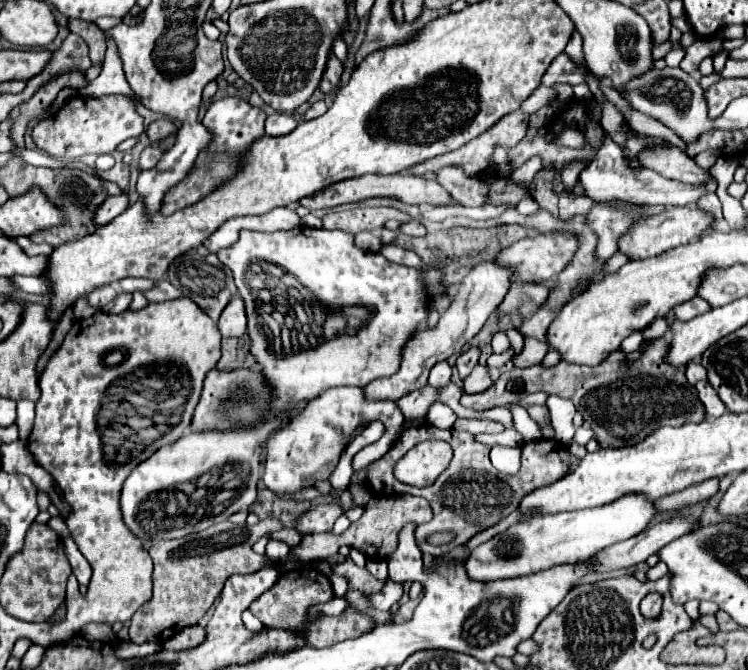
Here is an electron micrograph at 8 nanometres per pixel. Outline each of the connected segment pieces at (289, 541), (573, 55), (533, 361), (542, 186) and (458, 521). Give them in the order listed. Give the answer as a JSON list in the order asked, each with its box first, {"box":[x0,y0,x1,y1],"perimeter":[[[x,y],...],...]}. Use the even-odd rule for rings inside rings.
[{"box":[266,528,302,549],"perimeter":[[[292,528],[292,529],[282,529],[280,531],[276,531],[270,534],[267,534],[266,537],[269,539],[277,539],[283,542],[286,542],[286,544],[292,549],[293,547],[297,546],[302,536],[300,536],[299,532]]]},{"box":[566,31,586,69],"perimeter":[[[576,31],[574,37],[570,39],[570,45],[566,47],[566,53],[568,53],[568,57],[570,57],[578,67],[586,69],[586,65],[584,65],[584,53],[582,53],[582,37],[580,37],[578,31]]]},{"box":[514,337,548,367],"perimeter":[[[526,337],[526,343],[524,343],[524,349],[518,357],[514,357],[514,365],[518,367],[530,367],[530,365],[538,365],[544,355],[548,353],[548,343],[542,343],[542,341],[536,341],[532,337]]]},{"box":[530,169,558,217],"perimeter":[[[542,169],[534,175],[532,179],[532,187],[530,187],[530,195],[538,201],[540,207],[550,209],[550,213],[554,213],[554,217],[558,217],[558,195],[554,193],[554,169]]]},{"box":[370,425,580,555],"perimeter":[[[424,425],[420,427],[410,427],[404,429],[400,433],[400,437],[396,439],[396,443],[392,445],[392,449],[376,463],[372,463],[370,469],[370,489],[374,495],[418,495],[424,497],[430,507],[434,509],[434,519],[422,527],[416,529],[416,539],[418,539],[418,547],[422,553],[430,553],[430,555],[442,555],[438,545],[430,545],[426,543],[426,539],[432,533],[458,533],[462,535],[462,543],[466,543],[470,537],[474,537],[476,533],[492,527],[494,523],[498,523],[500,519],[504,519],[508,505],[514,505],[514,509],[520,505],[522,497],[528,495],[530,491],[550,485],[554,481],[558,481],[560,477],[564,477],[566,473],[570,473],[572,469],[576,469],[576,465],[580,463],[576,457],[572,457],[568,453],[568,449],[562,443],[556,441],[540,441],[536,445],[524,445],[524,457],[522,457],[522,469],[518,471],[518,475],[514,477],[506,477],[502,473],[498,473],[492,463],[490,463],[490,447],[482,445],[478,441],[472,439],[470,433],[466,431],[456,431],[452,429],[452,437],[448,439],[448,443],[454,447],[454,459],[450,463],[450,467],[440,475],[440,479],[430,485],[430,487],[410,487],[406,483],[400,483],[394,473],[392,467],[394,463],[408,451],[412,449],[416,443],[424,441]]]}]

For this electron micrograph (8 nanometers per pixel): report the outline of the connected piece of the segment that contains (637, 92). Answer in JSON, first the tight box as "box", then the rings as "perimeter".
{"box":[626,67,714,143],"perimeter":[[[680,67],[652,69],[650,73],[646,73],[646,77],[638,77],[630,81],[630,93],[626,93],[626,97],[630,97],[630,103],[636,111],[666,125],[684,143],[694,143],[702,133],[714,129],[714,119],[708,117],[708,105],[700,81],[694,79],[694,75],[684,73]]]}

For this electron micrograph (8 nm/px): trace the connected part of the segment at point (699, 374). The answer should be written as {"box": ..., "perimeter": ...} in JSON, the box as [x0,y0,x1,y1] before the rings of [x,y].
{"box":[686,361,706,385],"perimeter":[[[692,361],[692,363],[688,365],[688,369],[686,369],[686,377],[688,377],[688,381],[690,381],[692,385],[696,385],[698,381],[706,381],[706,369],[704,369],[700,363]]]}

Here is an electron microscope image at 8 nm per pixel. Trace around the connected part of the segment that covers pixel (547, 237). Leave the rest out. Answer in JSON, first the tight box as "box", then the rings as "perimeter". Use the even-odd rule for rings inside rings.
{"box":[496,231,578,281],"perimeter":[[[554,231],[554,233],[534,233],[530,237],[524,237],[516,241],[514,245],[500,251],[496,261],[502,261],[502,265],[510,265],[514,269],[514,277],[526,277],[526,281],[556,281],[562,269],[572,261],[574,253],[578,249],[578,239],[570,231]]]}

